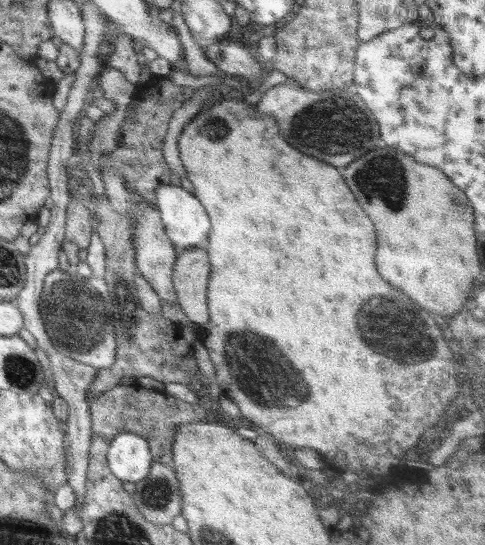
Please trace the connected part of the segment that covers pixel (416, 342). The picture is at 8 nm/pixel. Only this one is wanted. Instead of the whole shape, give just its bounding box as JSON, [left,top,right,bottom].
[177,94,468,474]

